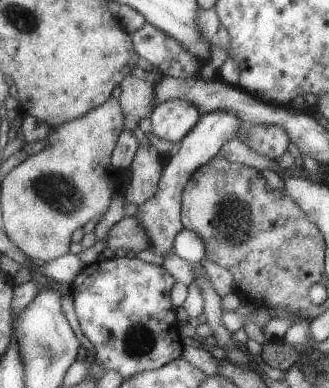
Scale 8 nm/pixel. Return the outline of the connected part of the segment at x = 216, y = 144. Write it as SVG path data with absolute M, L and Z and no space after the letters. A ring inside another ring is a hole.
M214 111L203 114L199 121L189 130L180 141L179 151L169 157L169 163L163 168L161 179L157 184L155 197L147 199L138 206L138 213L134 217L145 227L145 233L151 243L151 251L157 255L167 255L174 249L175 236L184 229L181 221L182 193L187 181L197 169L217 156L223 145L231 139L237 138L237 131L242 121L229 111Z

